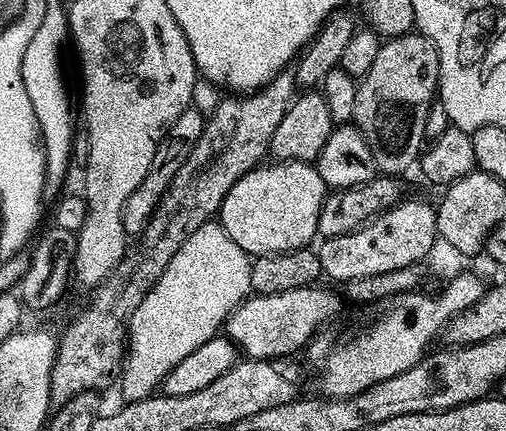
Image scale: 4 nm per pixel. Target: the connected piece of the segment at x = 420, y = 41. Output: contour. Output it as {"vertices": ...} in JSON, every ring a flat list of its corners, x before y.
{"vertices":[[419,31,389,37,381,44,374,67,359,78,354,122,372,152,372,162,384,175,401,175,417,164,426,145,426,119,438,97,440,60,436,44]]}

